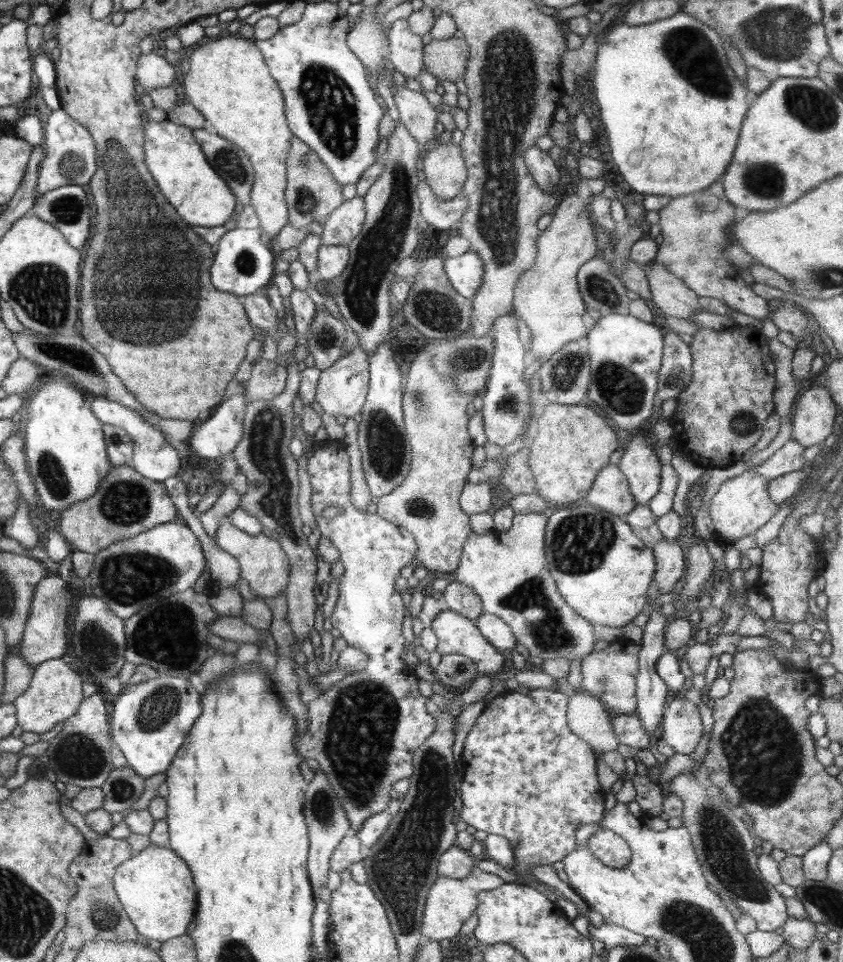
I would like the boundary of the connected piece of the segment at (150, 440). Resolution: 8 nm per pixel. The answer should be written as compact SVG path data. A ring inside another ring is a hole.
M93 396L89 398L93 413L103 422L103 424L113 424L123 428L133 440L133 456L130 465L138 474L144 478L163 482L167 478L176 477L180 470L182 460L178 451L166 440L163 432L151 423L148 423L138 412L122 406L122 404L104 397Z

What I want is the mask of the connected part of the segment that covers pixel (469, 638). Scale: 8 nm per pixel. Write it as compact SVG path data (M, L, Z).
M444 608L431 627L437 636L438 654L463 654L474 662L480 675L491 678L502 670L503 652L494 648L469 618Z

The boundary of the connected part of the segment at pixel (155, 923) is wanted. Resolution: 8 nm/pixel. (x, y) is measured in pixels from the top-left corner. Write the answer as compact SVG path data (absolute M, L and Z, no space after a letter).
M151 844L118 866L113 887L138 935L160 943L186 935L197 909L197 894L190 868L170 847Z

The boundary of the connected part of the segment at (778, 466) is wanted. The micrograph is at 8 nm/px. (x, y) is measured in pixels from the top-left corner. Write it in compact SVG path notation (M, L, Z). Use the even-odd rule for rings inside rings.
M791 438L761 466L752 470L770 481L783 474L800 471L804 466L805 448L802 447L798 441Z

